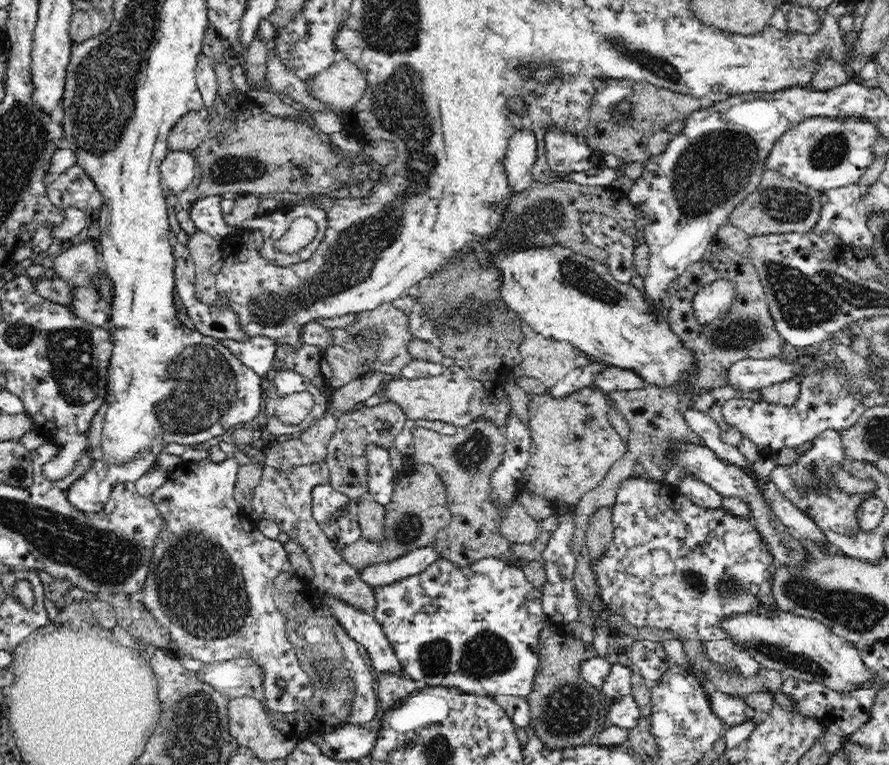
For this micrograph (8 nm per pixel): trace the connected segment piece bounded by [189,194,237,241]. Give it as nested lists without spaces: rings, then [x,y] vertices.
[[[220,194],[208,195],[196,201],[189,210],[197,230],[209,234],[215,241],[236,231],[237,227],[226,220]]]

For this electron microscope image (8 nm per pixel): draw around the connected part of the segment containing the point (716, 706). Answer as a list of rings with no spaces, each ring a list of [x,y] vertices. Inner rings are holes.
[[[712,691],[711,702],[713,703],[713,711],[731,727],[744,724],[746,721],[755,722],[760,719],[760,714],[742,699]]]

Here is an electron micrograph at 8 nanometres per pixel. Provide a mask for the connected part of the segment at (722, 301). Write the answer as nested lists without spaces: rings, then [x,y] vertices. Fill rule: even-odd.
[[[720,281],[702,288],[700,294],[696,295],[694,311],[698,313],[698,319],[702,323],[708,323],[718,319],[728,309],[732,300],[731,286]]]

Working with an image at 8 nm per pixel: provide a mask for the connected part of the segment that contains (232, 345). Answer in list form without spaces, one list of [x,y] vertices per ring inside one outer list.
[[[246,336],[242,341],[225,339],[223,342],[226,347],[232,349],[236,357],[261,377],[268,376],[268,372],[275,367],[278,343],[266,336]]]

